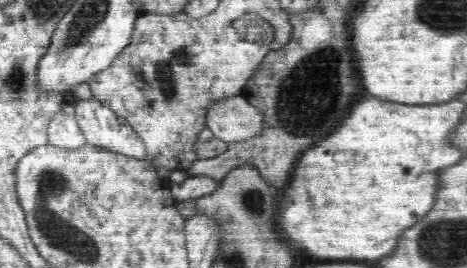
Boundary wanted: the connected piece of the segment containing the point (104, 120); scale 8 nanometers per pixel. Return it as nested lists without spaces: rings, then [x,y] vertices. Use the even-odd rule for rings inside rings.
[[[94,96],[88,100],[76,99],[74,116],[85,142],[101,148],[143,159],[145,147],[137,134],[117,121],[116,114]]]

